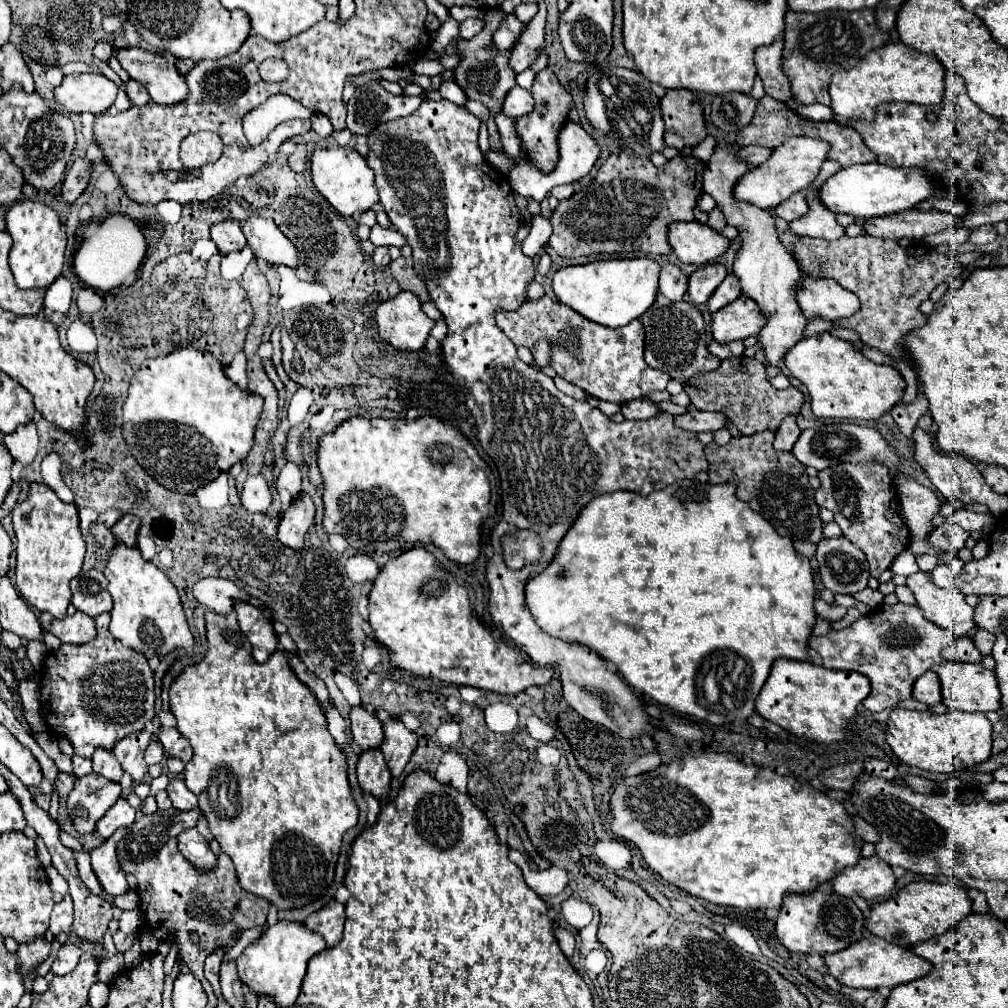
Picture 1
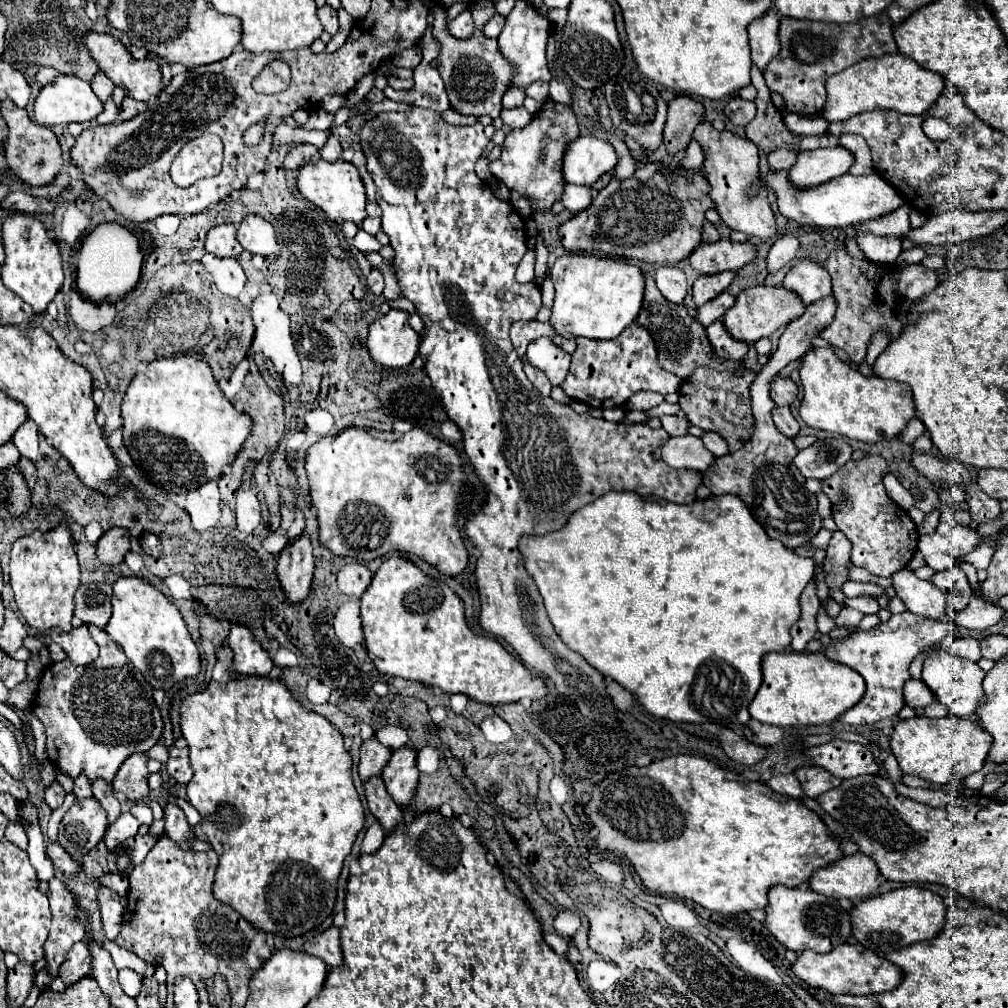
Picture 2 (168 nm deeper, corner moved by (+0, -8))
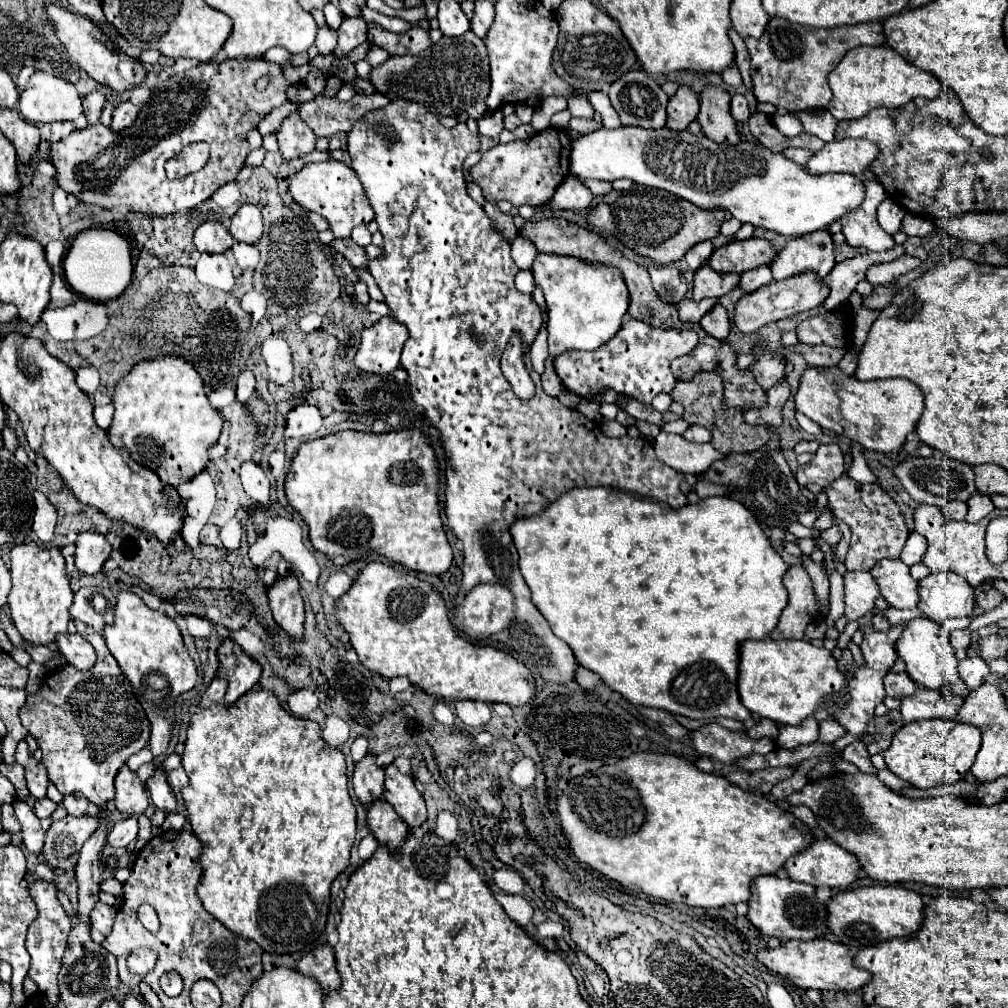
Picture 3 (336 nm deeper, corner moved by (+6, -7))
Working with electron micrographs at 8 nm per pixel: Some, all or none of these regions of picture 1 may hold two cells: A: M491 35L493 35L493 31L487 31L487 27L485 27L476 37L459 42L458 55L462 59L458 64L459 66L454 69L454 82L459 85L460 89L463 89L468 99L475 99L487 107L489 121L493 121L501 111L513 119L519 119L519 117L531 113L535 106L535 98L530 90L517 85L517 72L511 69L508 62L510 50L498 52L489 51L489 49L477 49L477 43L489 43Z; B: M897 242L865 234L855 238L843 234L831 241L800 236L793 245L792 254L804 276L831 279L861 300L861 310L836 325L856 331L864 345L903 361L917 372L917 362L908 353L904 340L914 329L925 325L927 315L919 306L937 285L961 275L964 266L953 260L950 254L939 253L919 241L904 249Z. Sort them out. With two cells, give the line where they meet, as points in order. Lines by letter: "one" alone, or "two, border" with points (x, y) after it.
A: two, border (516, 86), (504, 96), (502, 110)
B: one

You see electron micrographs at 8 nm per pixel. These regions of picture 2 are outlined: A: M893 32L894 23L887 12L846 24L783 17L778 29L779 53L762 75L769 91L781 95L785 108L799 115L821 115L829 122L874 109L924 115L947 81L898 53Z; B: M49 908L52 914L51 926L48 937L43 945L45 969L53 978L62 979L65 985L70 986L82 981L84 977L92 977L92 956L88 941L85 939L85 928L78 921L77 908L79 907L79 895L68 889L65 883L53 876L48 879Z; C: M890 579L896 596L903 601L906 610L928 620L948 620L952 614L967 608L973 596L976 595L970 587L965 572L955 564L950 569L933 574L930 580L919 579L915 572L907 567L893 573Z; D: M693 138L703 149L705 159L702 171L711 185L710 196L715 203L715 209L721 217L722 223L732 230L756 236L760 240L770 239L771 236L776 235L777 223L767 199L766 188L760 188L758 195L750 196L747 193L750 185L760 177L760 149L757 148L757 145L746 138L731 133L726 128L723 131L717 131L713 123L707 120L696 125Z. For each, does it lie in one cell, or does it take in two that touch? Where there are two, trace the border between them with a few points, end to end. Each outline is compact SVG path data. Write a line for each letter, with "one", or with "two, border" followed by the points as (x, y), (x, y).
A: two, border (897, 52), (862, 58), (835, 74), (831, 74), (825, 81), (826, 99), (820, 114)
B: two, border (84, 939), (78, 940), (66, 953), (58, 969), (59, 975)
C: two, border (930, 579), (944, 594), (946, 610), (949, 616)
D: one

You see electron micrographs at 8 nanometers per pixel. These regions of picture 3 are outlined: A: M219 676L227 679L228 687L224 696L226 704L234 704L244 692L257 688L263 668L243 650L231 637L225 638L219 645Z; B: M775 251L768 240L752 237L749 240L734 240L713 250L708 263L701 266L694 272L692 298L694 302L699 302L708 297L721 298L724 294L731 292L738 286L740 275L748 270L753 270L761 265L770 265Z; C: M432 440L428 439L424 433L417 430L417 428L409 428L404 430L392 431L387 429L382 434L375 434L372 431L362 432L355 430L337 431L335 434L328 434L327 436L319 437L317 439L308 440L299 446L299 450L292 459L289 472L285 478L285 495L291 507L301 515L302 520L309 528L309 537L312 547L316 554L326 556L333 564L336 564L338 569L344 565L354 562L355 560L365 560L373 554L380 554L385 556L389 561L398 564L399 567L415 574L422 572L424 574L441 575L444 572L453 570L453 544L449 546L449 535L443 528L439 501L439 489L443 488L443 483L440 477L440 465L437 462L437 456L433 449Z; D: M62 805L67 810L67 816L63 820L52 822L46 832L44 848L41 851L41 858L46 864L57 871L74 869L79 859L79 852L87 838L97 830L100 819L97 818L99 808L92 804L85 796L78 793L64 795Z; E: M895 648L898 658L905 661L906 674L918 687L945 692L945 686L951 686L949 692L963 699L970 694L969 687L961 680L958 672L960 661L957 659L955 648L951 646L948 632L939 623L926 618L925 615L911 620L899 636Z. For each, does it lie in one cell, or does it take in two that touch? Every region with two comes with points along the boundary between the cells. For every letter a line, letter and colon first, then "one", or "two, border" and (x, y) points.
A: one
B: two, border (708, 263), (714, 270), (720, 272), (734, 271), (740, 274)
C: one
D: two, border (68, 815), (86, 814), (95, 816)
E: one

